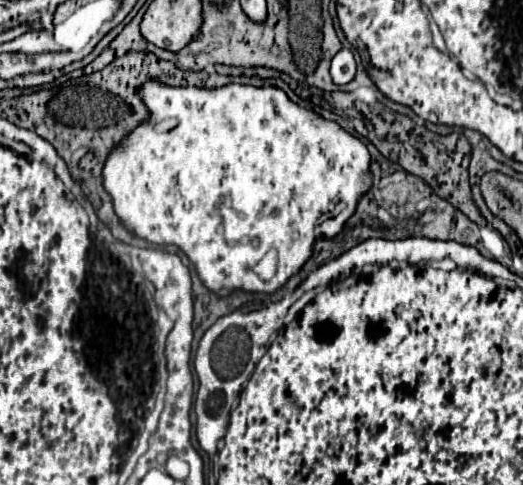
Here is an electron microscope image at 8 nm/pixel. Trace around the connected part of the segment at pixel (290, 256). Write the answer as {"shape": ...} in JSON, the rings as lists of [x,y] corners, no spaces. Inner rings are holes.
{"shape":[[[148,79],[144,81],[138,89],[136,95],[140,95],[142,103],[148,109],[148,119],[140,123],[140,127],[132,129],[108,155],[104,161],[102,169],[102,185],[108,191],[108,195],[114,201],[114,211],[120,219],[120,223],[136,237],[150,241],[154,245],[176,245],[180,247],[192,265],[196,267],[196,273],[204,287],[216,297],[226,297],[232,291],[250,291],[250,293],[274,293],[278,291],[292,275],[296,275],[302,265],[312,257],[312,243],[316,239],[334,239],[346,225],[346,221],[354,215],[356,205],[364,193],[368,193],[372,185],[372,173],[370,173],[370,151],[368,147],[354,137],[352,133],[344,131],[336,121],[328,121],[320,117],[314,109],[300,107],[298,103],[290,101],[288,95],[278,89],[278,87],[254,87],[254,85],[240,85],[240,83],[228,83],[222,87],[168,87],[166,83],[160,83],[158,79]],[[338,205],[344,205],[344,209],[338,215],[332,215]],[[276,247],[278,249],[278,273],[274,281],[264,283],[260,281],[252,267],[264,257],[264,253]]]}

